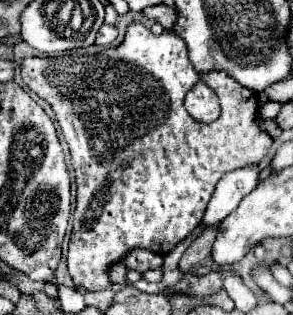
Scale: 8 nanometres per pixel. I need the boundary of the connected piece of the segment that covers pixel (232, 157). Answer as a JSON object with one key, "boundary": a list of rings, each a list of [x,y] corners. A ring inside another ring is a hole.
{"boundary":[[[133,23],[127,27],[127,35],[125,35],[125,41],[119,45],[119,47],[109,47],[109,49],[103,49],[95,55],[67,55],[67,57],[23,57],[21,63],[21,77],[23,77],[23,83],[35,93],[39,95],[43,101],[47,101],[55,115],[57,115],[57,121],[63,129],[63,135],[69,143],[69,149],[71,149],[71,163],[73,163],[73,169],[75,169],[75,179],[77,179],[77,209],[75,209],[75,219],[73,219],[73,233],[71,233],[71,241],[69,241],[69,255],[67,255],[67,269],[69,269],[69,275],[73,279],[73,283],[81,289],[87,289],[87,291],[103,291],[111,279],[109,279],[109,269],[119,263],[129,251],[133,249],[149,249],[153,253],[159,253],[159,255],[167,255],[169,251],[175,249],[177,243],[181,243],[187,235],[193,233],[193,229],[201,223],[203,219],[203,213],[205,213],[205,207],[215,191],[215,185],[217,181],[233,171],[233,169],[239,169],[239,167],[245,167],[245,165],[259,165],[261,159],[267,155],[271,143],[273,143],[273,137],[265,131],[261,131],[255,123],[255,115],[259,111],[259,105],[257,105],[257,95],[255,91],[251,89],[245,89],[243,85],[237,85],[235,79],[231,79],[227,73],[223,71],[211,71],[211,73],[205,73],[205,75],[199,75],[193,65],[189,63],[187,59],[187,49],[185,49],[185,43],[181,41],[181,37],[177,37],[173,31],[165,31],[161,35],[153,35],[145,25],[141,23]],[[203,79],[217,95],[219,95],[219,101],[221,101],[221,117],[209,125],[205,123],[197,123],[183,107],[183,99],[187,95],[187,91],[199,81]]]}

